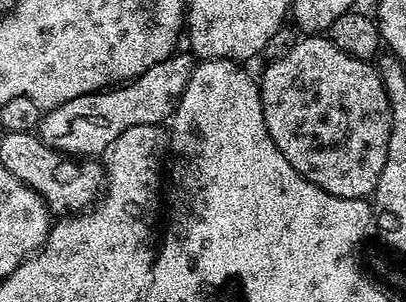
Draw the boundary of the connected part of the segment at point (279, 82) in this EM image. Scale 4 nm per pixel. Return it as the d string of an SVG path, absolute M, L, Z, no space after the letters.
M308 35L299 38L298 44L289 53L284 53L284 57L271 59L265 64L266 72L260 75L260 90L262 93L262 112L264 113L264 125L276 141L276 149L284 153L288 165L300 173L300 177L307 179L312 185L324 189L324 193L344 197L345 199L366 199L373 196L376 185L380 181L380 173L384 173L384 161L388 157L388 137L390 136L390 98L384 93L382 79L378 76L377 66L373 62L357 59L340 49L329 37L322 35Z

